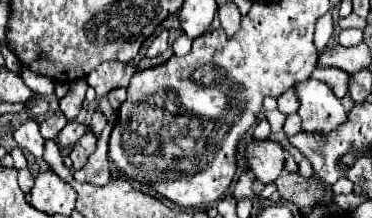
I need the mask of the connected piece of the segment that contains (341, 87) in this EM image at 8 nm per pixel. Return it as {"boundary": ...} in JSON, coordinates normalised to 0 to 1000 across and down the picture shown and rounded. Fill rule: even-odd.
{"boundary":[[[849,307],[849,326],[839,335],[839,362],[860,362],[871,381],[887,390],[887,408],[898,417],[898,436],[909,454],[919,454],[935,427],[935,381],[941,381],[941,344],[919,317],[898,317],[898,307]]]}

